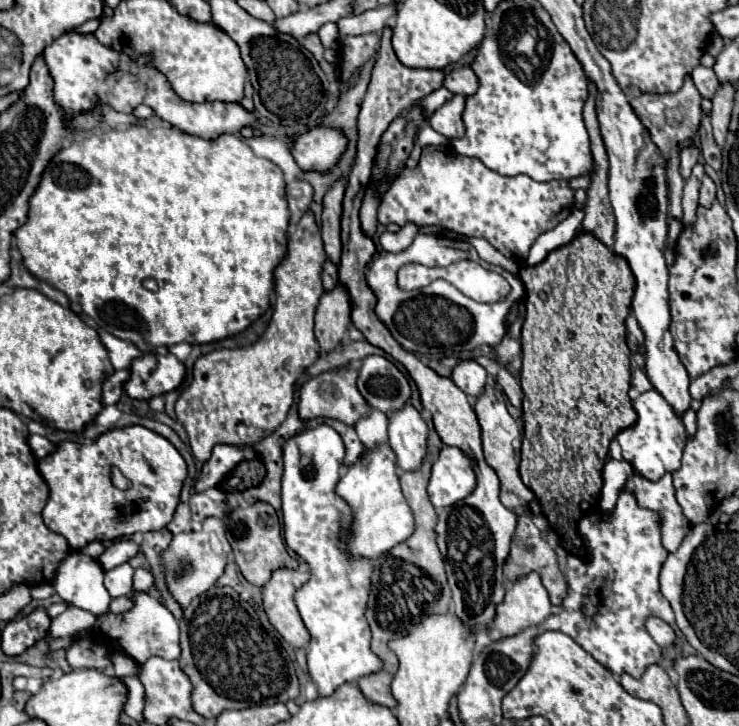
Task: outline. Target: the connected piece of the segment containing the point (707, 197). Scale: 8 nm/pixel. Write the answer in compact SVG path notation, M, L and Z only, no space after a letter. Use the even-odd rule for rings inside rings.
M706 175L704 181L702 181L702 187L700 187L700 205L702 207L708 207L714 203L714 197L716 197L716 185L714 181Z

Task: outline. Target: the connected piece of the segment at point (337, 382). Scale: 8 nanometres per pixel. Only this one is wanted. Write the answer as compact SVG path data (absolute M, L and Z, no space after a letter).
M342 367L338 371L328 371L306 381L300 389L300 403L298 403L300 419L306 421L306 419L316 419L316 417L330 417L330 419L338 419L354 427L358 419L370 415L372 411L368 401L356 389L356 379L358 379L358 371L350 367Z

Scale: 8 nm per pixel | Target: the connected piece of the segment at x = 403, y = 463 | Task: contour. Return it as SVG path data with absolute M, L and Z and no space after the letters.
M406 403L404 409L390 413L388 437L390 447L398 457L398 467L402 471L420 469L426 455L428 427L412 403Z

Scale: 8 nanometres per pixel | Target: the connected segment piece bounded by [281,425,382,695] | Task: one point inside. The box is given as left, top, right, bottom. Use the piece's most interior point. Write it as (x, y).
(332, 604)

